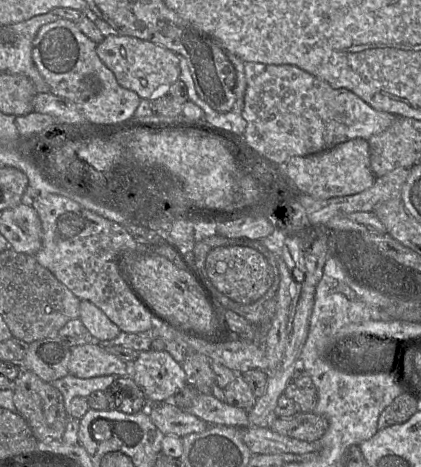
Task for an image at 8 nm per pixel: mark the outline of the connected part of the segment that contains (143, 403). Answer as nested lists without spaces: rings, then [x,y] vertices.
[[[121,376],[105,392],[107,393],[108,409],[110,410],[136,414],[141,410],[147,410],[149,407],[144,392],[133,378]]]

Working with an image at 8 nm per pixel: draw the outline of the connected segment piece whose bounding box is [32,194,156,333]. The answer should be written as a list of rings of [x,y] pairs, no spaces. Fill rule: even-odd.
[[[40,194],[33,208],[42,224],[42,246],[34,255],[80,300],[88,300],[101,309],[121,331],[144,332],[156,323],[152,314],[135,295],[125,275],[125,265],[134,256],[145,253],[126,228],[87,210],[77,202],[56,194]]]

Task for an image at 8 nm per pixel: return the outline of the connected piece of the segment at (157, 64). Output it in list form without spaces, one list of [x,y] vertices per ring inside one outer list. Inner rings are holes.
[[[110,35],[97,44],[100,60],[113,72],[117,82],[141,99],[154,101],[179,80],[181,69],[176,54],[163,46],[132,36]]]

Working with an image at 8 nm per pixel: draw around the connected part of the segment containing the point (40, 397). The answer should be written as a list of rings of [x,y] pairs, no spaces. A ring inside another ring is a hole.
[[[22,369],[14,381],[13,402],[37,440],[61,440],[70,417],[65,409],[62,393],[51,383],[42,380],[28,369]]]

